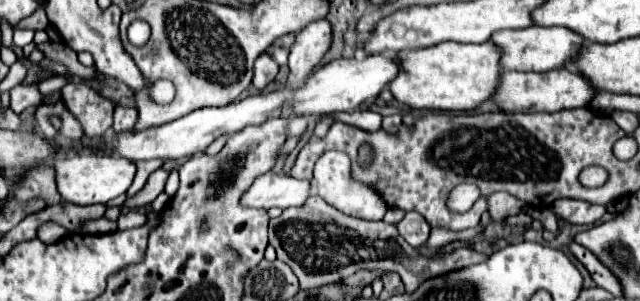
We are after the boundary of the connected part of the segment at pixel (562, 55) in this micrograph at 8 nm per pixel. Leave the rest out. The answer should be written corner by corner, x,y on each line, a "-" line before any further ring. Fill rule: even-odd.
528,26
522,30
498,30
494,38
490,38
498,48
502,48
502,70
522,70
522,72
548,72
568,64
578,48
584,42
582,36
574,34
568,28
560,26

